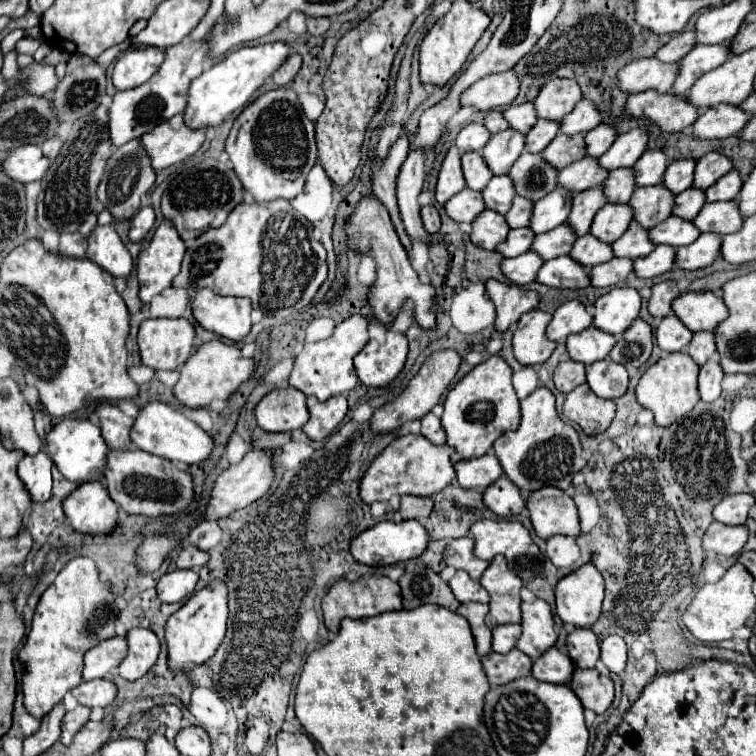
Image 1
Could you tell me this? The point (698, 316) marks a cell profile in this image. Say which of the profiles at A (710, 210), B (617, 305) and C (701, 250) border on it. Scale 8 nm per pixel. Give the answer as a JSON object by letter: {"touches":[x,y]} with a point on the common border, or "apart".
{"A":"apart","B":"apart","C":"apart"}

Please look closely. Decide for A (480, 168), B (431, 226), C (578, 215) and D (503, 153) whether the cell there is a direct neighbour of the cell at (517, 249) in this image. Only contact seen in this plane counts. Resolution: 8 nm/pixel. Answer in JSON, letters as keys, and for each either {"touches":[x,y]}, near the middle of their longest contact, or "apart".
{"A":"apart","B":"apart","C":"apart","D":"apart"}

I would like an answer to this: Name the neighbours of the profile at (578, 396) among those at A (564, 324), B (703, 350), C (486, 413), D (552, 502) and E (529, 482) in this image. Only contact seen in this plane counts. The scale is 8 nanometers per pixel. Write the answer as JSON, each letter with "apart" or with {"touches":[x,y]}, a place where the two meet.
{"A":"apart","B":"apart","C":"apart","D":"apart","E":{"touches":[567,420]}}

